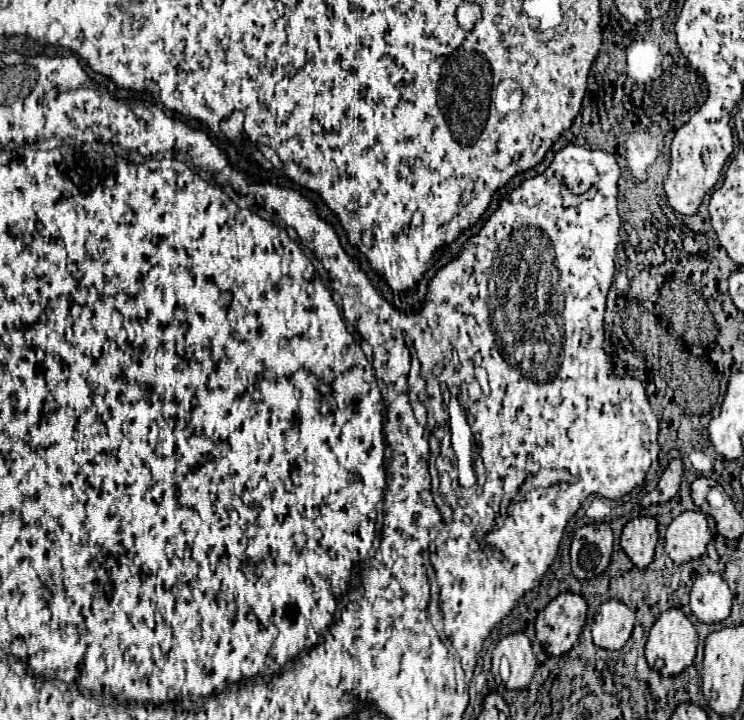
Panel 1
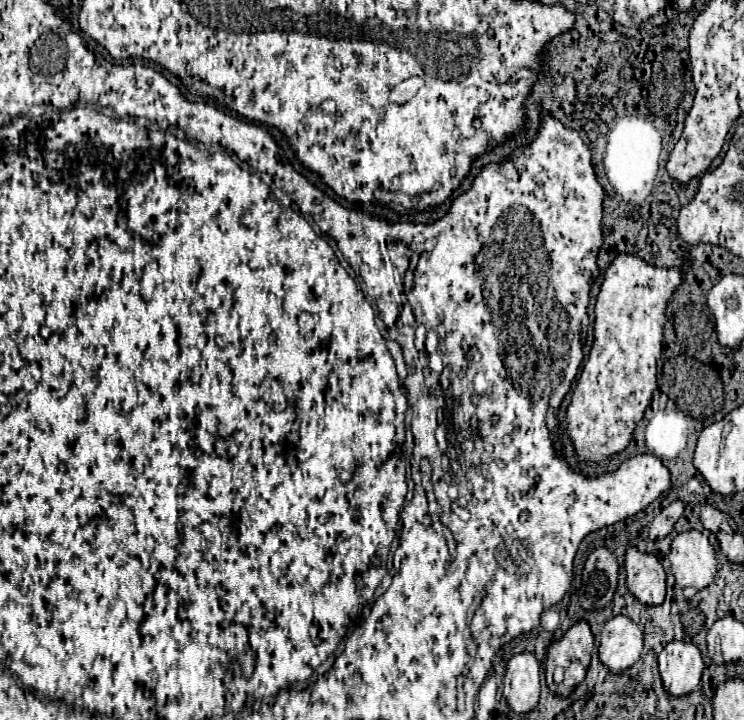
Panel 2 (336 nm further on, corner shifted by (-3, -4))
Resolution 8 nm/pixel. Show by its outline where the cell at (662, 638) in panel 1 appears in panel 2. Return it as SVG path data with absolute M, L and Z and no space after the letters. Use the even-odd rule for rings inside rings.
M670 642L658 656L664 690L672 696L686 696L698 690L704 660L692 642Z

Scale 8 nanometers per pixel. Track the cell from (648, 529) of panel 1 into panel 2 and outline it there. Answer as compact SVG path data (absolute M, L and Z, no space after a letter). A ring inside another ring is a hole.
M628 548L624 566L630 594L634 594L640 604L660 606L666 596L666 574L658 558Z

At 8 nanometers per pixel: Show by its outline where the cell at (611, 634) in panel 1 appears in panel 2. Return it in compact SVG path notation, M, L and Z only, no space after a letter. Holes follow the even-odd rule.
M614 616L602 628L600 662L614 674L628 670L642 656L642 630L628 616Z

